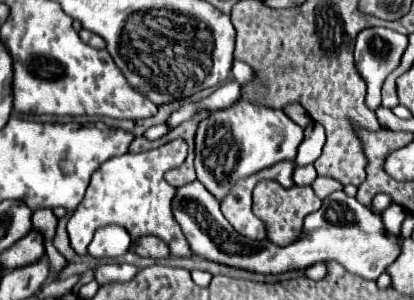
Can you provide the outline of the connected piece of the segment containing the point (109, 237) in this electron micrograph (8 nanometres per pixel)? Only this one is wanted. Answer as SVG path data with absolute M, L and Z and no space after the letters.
M107 225L95 233L87 251L93 257L119 257L129 249L129 245L131 245L129 233L123 227Z

